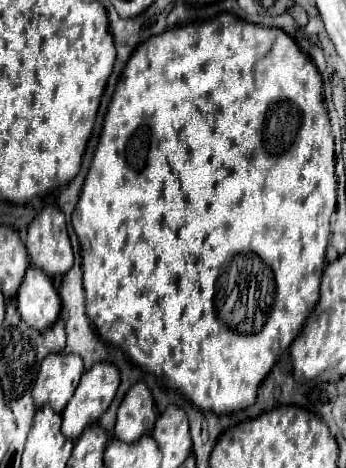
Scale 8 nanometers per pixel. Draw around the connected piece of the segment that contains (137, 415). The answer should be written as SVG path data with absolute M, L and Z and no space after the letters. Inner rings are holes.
M135 383L127 391L117 411L115 437L125 443L135 443L143 435L153 435L155 419L157 419L157 411L151 391L147 389L145 383Z

